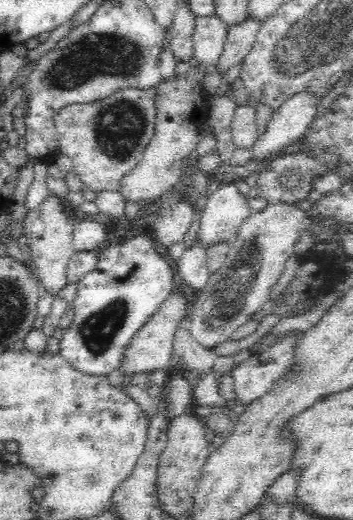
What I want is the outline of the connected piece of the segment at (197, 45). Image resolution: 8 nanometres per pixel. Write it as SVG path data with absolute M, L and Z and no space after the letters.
M212 16L195 17L193 29L193 57L202 65L216 65L226 41L226 26Z

